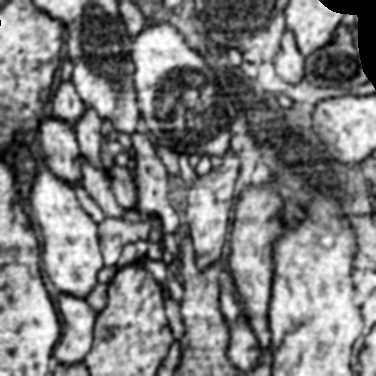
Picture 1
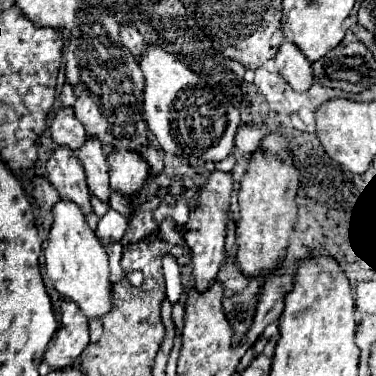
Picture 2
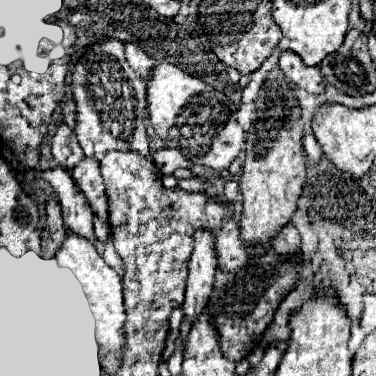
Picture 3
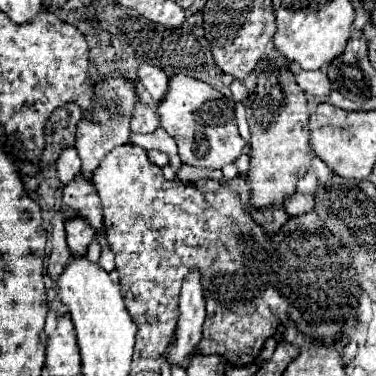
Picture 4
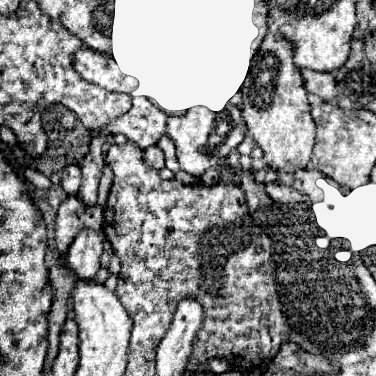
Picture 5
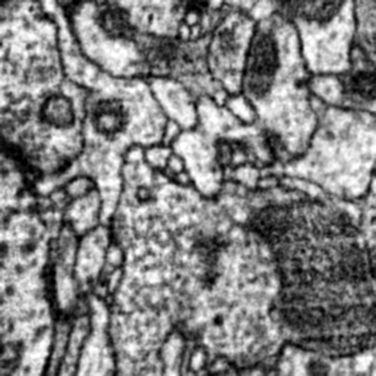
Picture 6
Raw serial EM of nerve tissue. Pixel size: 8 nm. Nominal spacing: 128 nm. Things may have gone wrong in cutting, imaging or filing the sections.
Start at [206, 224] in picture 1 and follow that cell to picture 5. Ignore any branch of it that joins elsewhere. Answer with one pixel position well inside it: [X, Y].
[172, 354]

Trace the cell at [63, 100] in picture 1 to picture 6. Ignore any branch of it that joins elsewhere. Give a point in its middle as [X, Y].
[81, 186]

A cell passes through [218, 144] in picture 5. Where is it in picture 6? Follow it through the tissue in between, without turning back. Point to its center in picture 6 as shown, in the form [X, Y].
[198, 148]

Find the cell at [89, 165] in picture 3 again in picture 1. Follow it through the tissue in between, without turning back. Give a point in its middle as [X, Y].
[88, 132]

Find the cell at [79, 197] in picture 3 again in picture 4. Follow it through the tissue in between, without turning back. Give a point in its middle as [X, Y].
[79, 234]

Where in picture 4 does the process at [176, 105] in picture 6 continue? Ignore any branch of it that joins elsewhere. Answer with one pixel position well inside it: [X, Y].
[156, 82]

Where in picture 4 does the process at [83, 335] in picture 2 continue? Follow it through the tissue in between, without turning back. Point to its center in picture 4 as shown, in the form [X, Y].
[63, 354]

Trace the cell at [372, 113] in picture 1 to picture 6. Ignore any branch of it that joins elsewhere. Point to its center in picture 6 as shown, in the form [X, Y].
[342, 154]

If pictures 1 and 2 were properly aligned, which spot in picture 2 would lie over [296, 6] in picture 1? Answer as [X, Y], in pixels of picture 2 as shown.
[297, 8]

